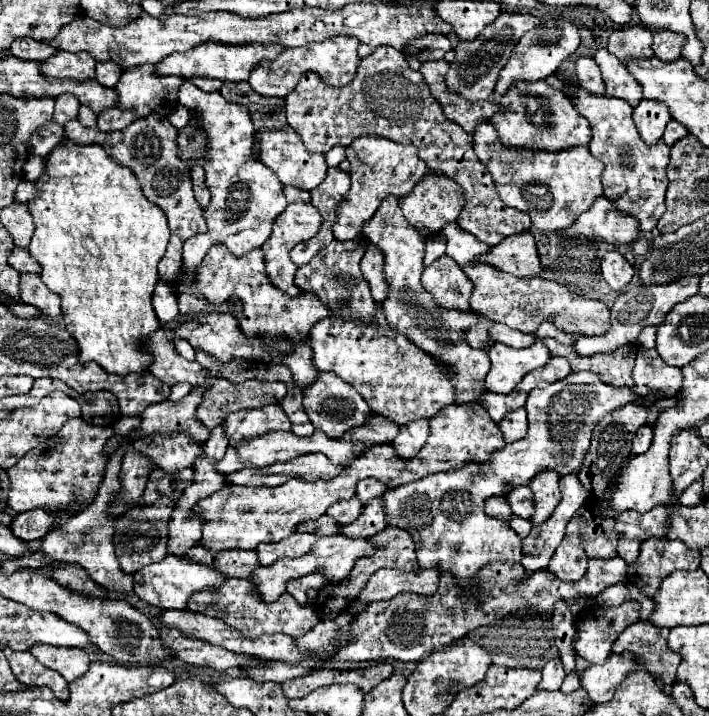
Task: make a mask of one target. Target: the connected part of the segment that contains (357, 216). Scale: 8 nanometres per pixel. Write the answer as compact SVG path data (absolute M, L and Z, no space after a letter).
M362 136L356 138L350 146L346 146L346 160L350 162L350 178L352 186L342 198L342 206L338 206L338 218L334 222L334 236L338 242L346 242L356 238L362 232L362 226L374 216L378 210L382 198L394 194L394 196L406 196L412 192L412 188L422 180L422 176L428 172L426 164L418 158L418 150L410 144L398 144L382 136Z

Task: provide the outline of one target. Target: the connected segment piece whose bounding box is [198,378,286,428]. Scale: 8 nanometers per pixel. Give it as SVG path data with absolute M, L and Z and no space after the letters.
M214 378L212 388L204 394L198 408L198 418L206 428L214 428L224 422L228 412L240 408L280 404L286 396L284 382L258 382L246 380L242 384L232 384L224 378Z

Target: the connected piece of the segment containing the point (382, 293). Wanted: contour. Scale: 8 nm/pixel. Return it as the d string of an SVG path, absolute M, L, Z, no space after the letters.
M368 242L368 248L366 248L366 254L360 262L360 268L362 268L364 278L370 284L370 290L372 290L372 296L376 302L382 302L388 294L388 284L384 282L382 266L384 266L384 254L378 250L378 246Z

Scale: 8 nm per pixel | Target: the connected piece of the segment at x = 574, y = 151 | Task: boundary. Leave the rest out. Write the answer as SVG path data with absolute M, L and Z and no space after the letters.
M486 118L476 126L472 136L474 152L490 170L502 202L512 208L526 208L534 228L542 232L570 228L578 214L586 212L594 204L594 198L604 194L600 182L604 166L590 154L588 146L574 146L560 152L508 148L500 142L498 132Z

